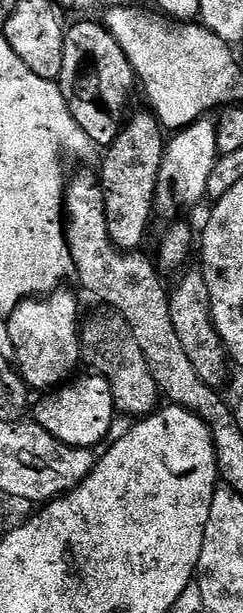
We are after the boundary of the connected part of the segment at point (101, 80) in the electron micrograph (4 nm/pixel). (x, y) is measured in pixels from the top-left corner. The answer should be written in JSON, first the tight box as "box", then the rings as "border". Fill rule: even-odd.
{"box":[57,22,136,149],"border":[[[101,22],[74,23],[62,35],[62,64],[57,85],[80,129],[91,144],[105,149],[122,132],[128,122],[130,94],[136,87],[136,76],[124,49]]]}

